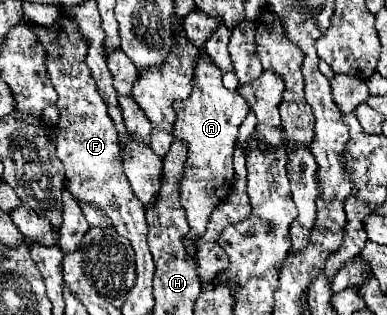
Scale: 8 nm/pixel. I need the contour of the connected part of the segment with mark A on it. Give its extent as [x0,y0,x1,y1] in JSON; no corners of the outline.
[172,57,250,257]

